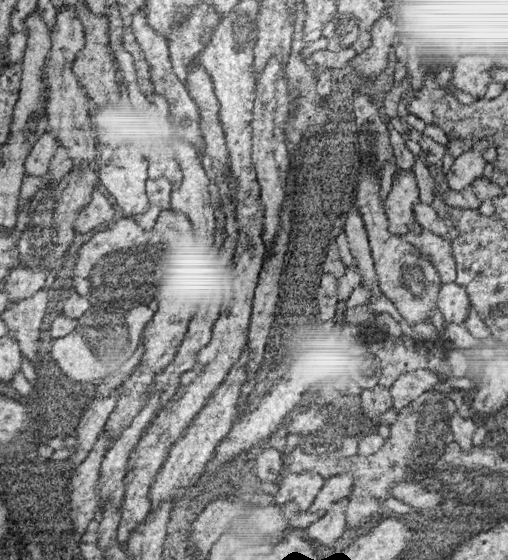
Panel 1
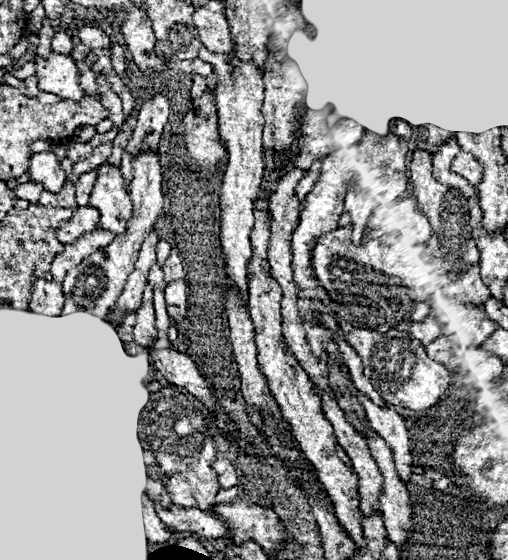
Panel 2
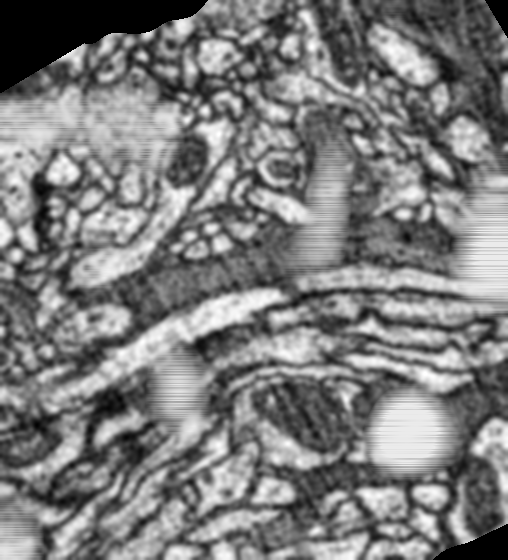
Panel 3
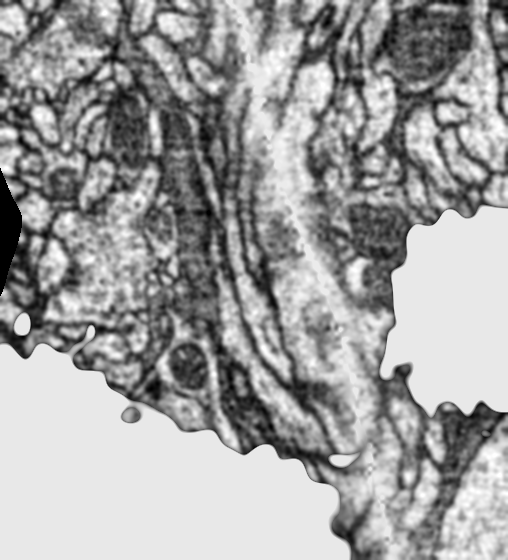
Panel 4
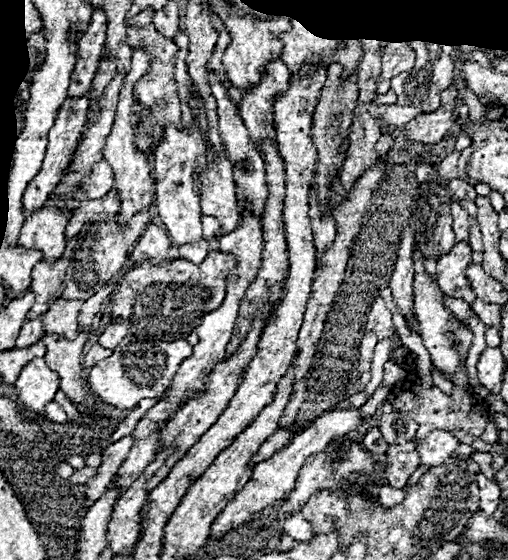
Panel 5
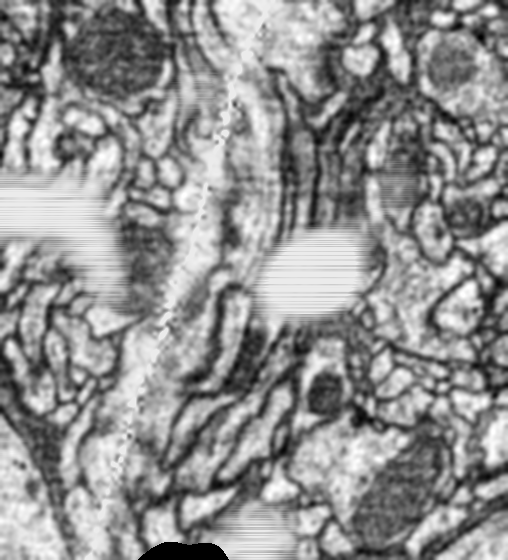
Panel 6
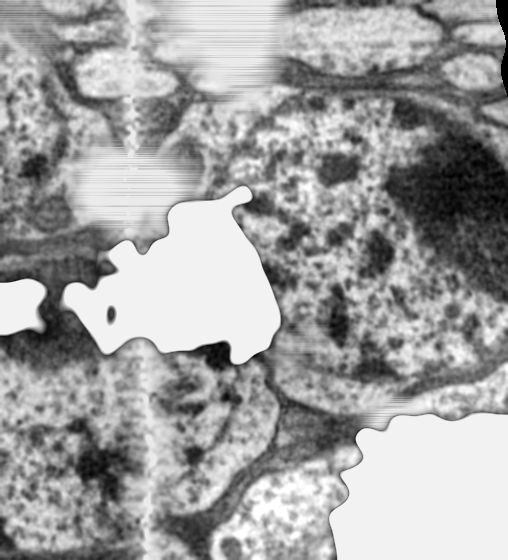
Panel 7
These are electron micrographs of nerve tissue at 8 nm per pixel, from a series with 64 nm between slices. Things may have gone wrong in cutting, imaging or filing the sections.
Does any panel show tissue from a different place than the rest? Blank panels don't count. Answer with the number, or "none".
7

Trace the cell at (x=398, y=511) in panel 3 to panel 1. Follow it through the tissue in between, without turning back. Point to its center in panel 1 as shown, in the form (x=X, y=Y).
(x=23, y=320)

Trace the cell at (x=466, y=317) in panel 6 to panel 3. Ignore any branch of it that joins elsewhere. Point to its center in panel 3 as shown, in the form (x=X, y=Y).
(x=172, y=118)

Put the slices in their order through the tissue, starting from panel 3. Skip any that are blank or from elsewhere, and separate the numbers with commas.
3, 2, 1, 5, 4, 6

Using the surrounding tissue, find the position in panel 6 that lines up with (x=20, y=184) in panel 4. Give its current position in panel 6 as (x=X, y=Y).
(x=507, y=224)

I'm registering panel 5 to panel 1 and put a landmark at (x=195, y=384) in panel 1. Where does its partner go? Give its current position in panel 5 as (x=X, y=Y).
(x=228, y=422)

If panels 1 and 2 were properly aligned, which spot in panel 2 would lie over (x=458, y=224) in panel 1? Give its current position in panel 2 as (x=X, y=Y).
(x=53, y=223)

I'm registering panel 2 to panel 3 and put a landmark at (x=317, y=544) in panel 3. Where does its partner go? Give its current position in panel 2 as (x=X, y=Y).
(x=479, y=233)

